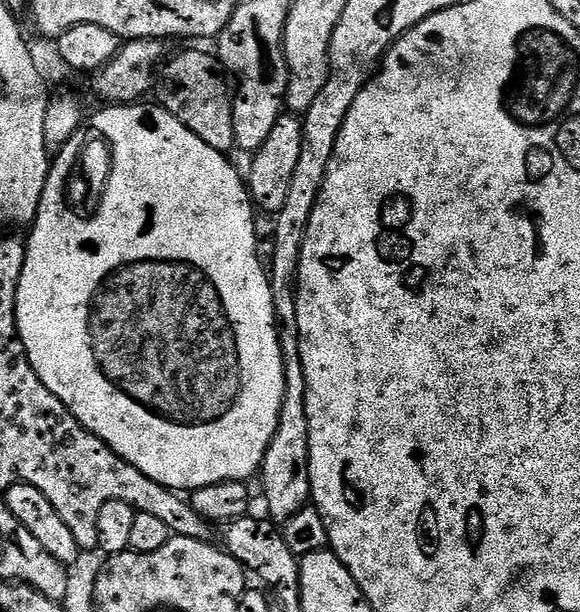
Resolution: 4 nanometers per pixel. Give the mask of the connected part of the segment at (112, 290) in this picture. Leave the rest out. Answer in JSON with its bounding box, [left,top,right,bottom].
[16,104,284,492]

